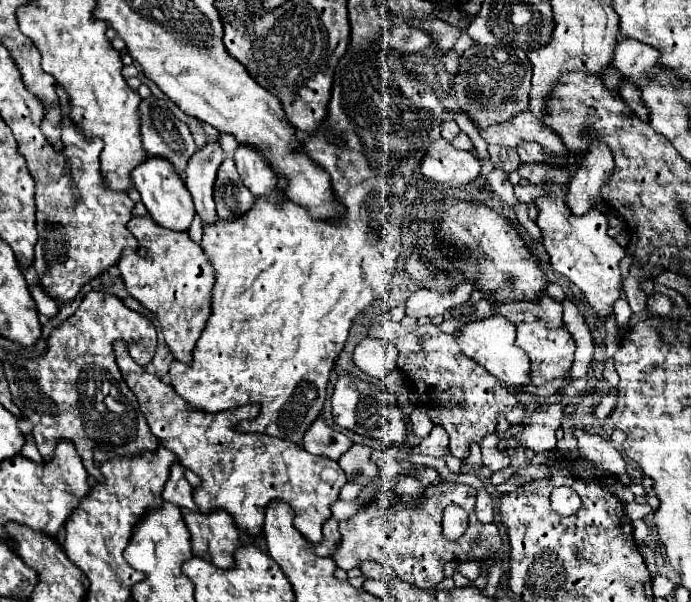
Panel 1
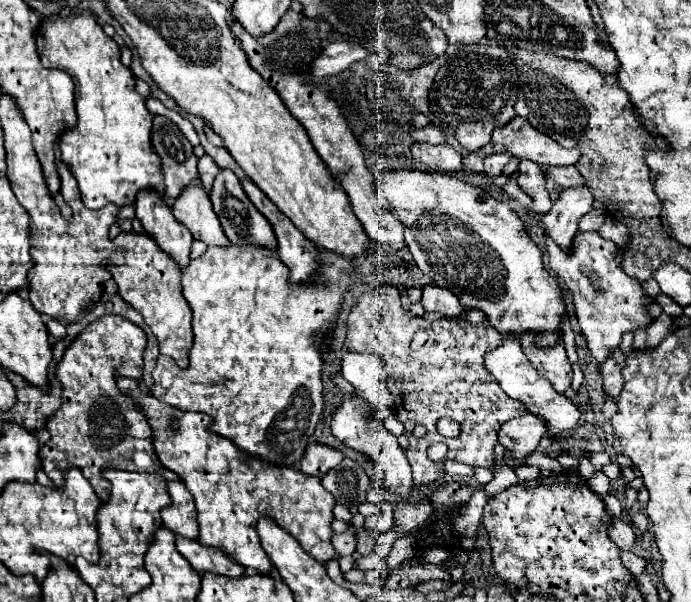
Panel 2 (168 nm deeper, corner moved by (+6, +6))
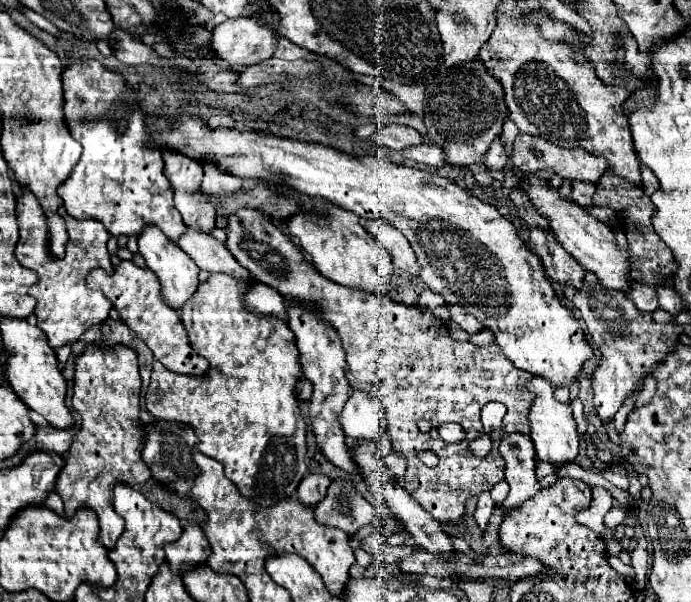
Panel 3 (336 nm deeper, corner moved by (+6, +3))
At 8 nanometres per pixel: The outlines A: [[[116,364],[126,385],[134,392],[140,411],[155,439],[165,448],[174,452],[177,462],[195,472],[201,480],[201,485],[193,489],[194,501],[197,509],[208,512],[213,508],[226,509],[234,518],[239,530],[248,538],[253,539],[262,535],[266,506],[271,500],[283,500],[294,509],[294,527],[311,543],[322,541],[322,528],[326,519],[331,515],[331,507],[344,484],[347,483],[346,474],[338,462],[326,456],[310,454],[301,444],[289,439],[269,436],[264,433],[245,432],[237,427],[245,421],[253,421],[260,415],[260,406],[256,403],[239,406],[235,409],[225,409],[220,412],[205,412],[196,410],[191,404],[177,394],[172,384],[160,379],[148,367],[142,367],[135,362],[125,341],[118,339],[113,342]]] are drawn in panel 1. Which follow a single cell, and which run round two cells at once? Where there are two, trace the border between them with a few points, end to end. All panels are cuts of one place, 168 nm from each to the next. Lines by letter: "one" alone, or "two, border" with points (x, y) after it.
A: one

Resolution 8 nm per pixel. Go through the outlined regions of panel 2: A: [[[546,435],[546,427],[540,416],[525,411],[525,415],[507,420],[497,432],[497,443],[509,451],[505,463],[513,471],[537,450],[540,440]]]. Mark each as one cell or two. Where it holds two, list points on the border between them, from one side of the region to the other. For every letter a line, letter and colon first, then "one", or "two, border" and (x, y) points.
A: one

